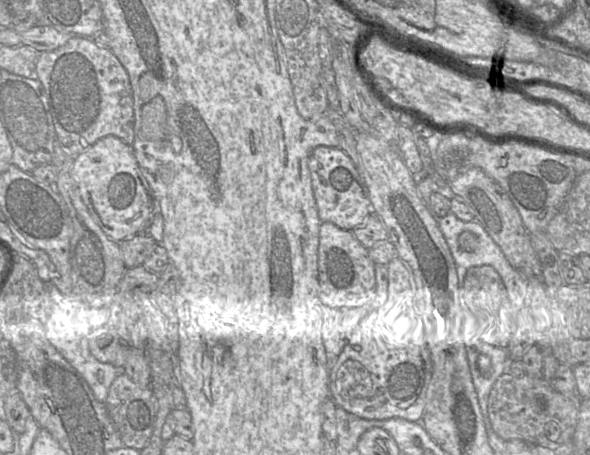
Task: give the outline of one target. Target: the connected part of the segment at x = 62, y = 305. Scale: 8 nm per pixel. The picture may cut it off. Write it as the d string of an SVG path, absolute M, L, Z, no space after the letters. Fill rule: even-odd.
M46 282L50 298L50 312L44 323L44 330L51 345L85 379L95 398L105 404L112 382L122 373L111 363L101 363L89 350L89 336L98 328L107 326L111 317L109 307L92 307L80 297L61 293L51 282Z

